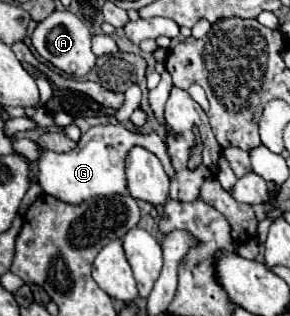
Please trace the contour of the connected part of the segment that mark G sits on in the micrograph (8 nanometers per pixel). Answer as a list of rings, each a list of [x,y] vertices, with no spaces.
[[[112,123],[112,125],[98,125],[98,127],[92,127],[86,133],[82,133],[76,149],[72,149],[70,153],[54,153],[54,151],[42,149],[42,155],[38,157],[38,163],[36,163],[38,185],[42,187],[42,191],[46,195],[52,195],[52,197],[56,197],[64,203],[72,203],[72,205],[82,203],[96,195],[104,197],[104,195],[126,193],[124,157],[134,145],[142,145],[144,149],[154,151],[156,157],[162,161],[166,173],[170,177],[174,175],[164,141],[156,133],[140,135],[140,133],[124,129],[120,123]]]

